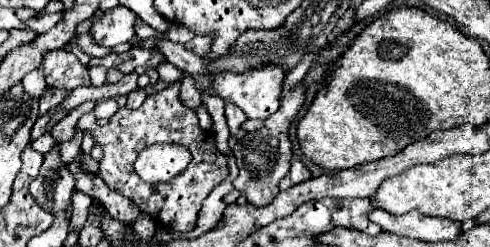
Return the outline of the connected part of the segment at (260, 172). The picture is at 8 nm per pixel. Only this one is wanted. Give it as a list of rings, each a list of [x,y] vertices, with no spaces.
[[[297,84],[281,100],[281,108],[265,120],[265,126],[253,134],[245,134],[245,138],[239,140],[237,146],[233,148],[237,166],[239,166],[239,176],[233,180],[233,186],[247,196],[249,204],[255,204],[255,206],[271,204],[273,198],[279,194],[279,182],[289,174],[293,154],[291,154],[291,142],[289,142],[287,130],[289,130],[291,120],[295,118],[295,114],[299,112],[303,104],[303,94],[305,94],[303,84]]]

